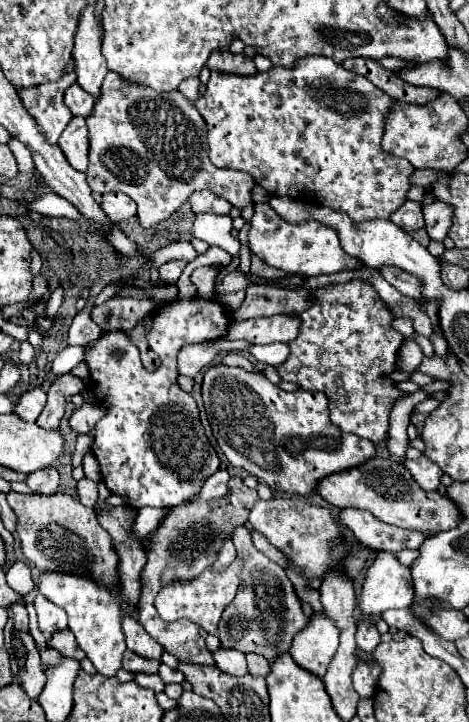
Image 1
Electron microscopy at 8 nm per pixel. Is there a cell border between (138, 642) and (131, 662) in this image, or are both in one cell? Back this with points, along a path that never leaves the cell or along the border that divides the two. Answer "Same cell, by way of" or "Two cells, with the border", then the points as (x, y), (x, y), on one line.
Two cells, with the border (128, 650), (133, 651), (133, 653), (136, 653), (141, 657), (145, 657), (145, 659), (154, 659), (155, 661), (161, 662)

